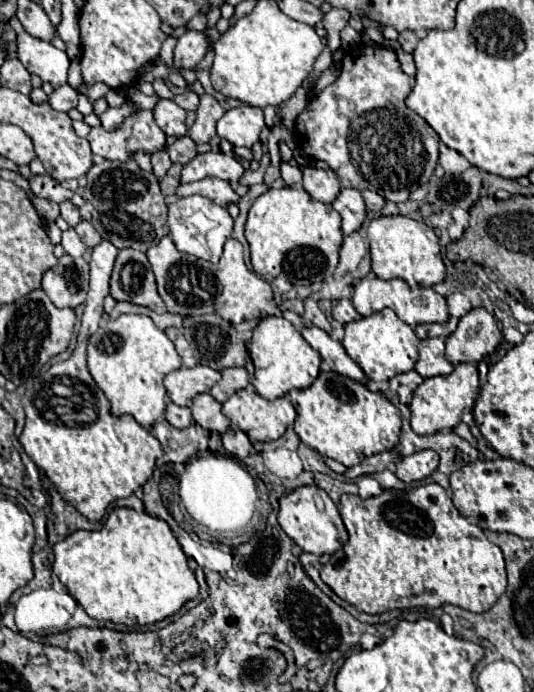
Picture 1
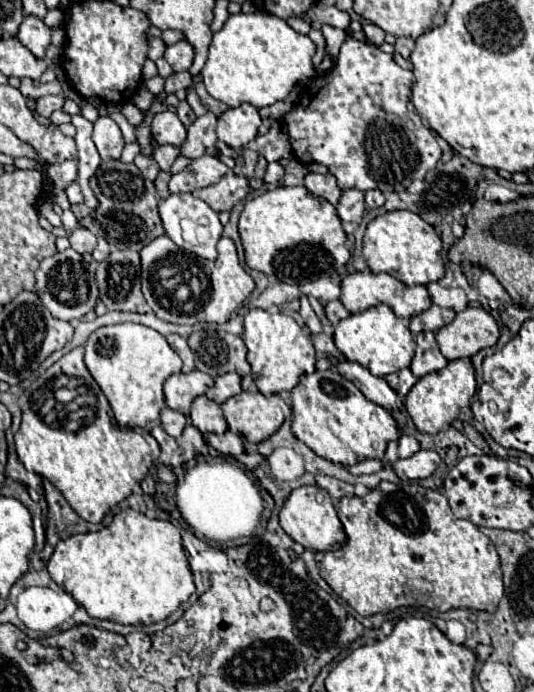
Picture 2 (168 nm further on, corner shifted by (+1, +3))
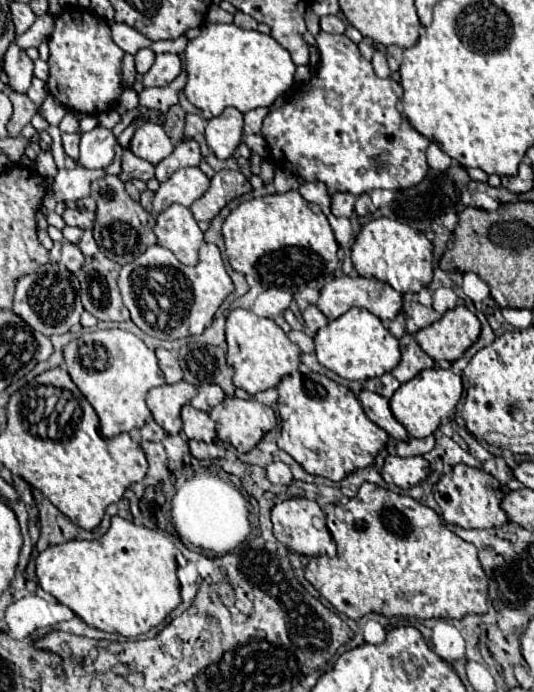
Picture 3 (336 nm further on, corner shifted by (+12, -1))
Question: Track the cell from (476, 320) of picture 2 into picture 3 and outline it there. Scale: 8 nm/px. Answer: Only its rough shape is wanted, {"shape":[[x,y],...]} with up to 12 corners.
{"shape":[[456,306],[414,334],[432,360],[458,360],[480,336]]}

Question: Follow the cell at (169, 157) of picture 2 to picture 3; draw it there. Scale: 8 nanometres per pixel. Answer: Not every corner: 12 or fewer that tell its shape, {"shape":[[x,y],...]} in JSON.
{"shape":[[130,150],[122,154],[118,178],[128,182],[154,178],[154,166]]}

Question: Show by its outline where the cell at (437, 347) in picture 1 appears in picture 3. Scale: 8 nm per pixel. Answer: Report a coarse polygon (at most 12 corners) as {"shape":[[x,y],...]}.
{"shape":[[410,334],[400,338],[402,360],[391,373],[401,384],[434,360]]}

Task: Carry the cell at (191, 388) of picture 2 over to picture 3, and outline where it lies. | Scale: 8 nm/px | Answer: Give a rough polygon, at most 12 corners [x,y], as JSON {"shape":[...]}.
{"shape":[[188,382],[164,384],[148,392],[154,420],[180,434],[180,408],[196,396]]}

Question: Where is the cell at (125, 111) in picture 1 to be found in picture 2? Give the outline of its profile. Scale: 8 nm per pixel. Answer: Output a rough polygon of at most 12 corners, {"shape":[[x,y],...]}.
{"shape":[[115,120],[95,122],[93,142],[101,160],[119,160],[123,134]]}

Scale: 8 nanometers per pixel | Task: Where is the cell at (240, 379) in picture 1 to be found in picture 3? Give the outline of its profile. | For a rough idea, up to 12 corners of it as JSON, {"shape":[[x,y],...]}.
{"shape":[[204,384],[192,406],[210,412],[224,400],[218,384]]}

